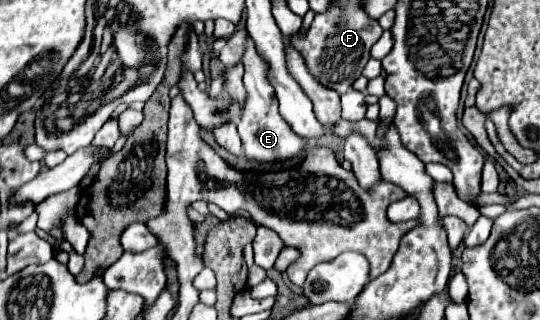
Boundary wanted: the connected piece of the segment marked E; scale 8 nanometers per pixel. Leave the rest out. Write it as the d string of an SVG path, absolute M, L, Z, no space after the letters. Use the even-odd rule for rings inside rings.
M247 39L247 51L243 55L243 65L245 65L243 83L247 89L247 99L245 99L245 107L243 107L243 115L237 125L237 131L239 131L241 143L243 143L245 157L249 161L255 161L257 165L281 163L281 161L297 157L305 149L305 139L299 137L289 127L289 123L279 115L277 97L273 93L273 87L269 85L269 79L265 77L265 69L269 69L269 65L265 65L265 61L261 61L261 57L257 57L257 51L253 51L251 39Z

